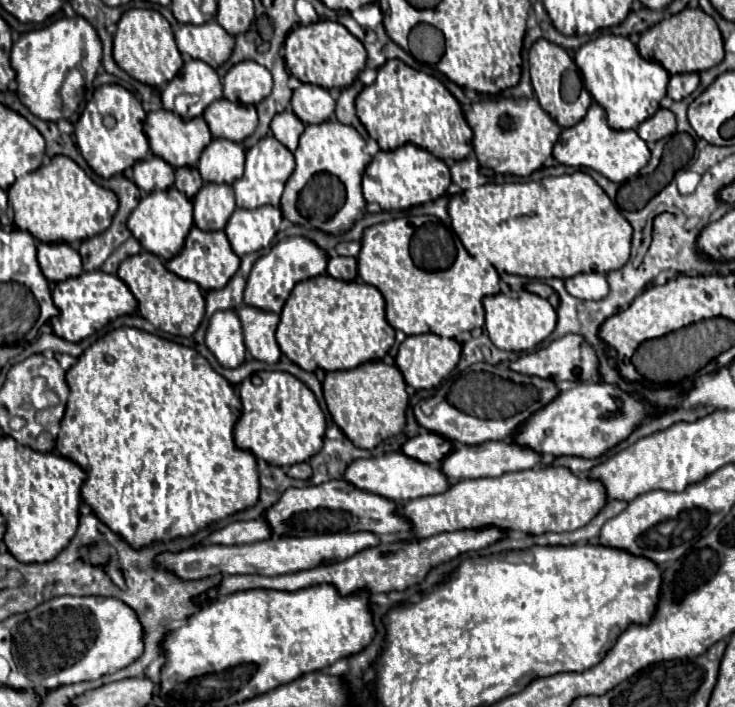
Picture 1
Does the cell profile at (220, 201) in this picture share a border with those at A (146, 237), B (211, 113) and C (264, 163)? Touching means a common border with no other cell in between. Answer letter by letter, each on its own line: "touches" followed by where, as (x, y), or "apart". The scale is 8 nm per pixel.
A: touches (192, 212)
B: apart
C: touches (234, 195)

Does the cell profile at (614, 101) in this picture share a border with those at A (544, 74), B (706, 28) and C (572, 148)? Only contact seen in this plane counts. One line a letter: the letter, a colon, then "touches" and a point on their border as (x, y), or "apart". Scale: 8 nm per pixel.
A: touches (589, 93)
B: touches (651, 60)
C: touches (607, 120)

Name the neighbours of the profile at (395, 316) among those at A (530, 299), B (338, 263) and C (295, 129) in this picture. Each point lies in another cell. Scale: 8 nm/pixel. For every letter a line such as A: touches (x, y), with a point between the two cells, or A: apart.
A: touches (484, 309)
B: touches (356, 267)
C: apart

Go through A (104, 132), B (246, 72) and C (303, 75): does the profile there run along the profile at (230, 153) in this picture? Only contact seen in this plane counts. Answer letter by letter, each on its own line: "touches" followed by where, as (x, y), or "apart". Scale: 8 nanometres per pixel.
A: apart
B: apart
C: apart

